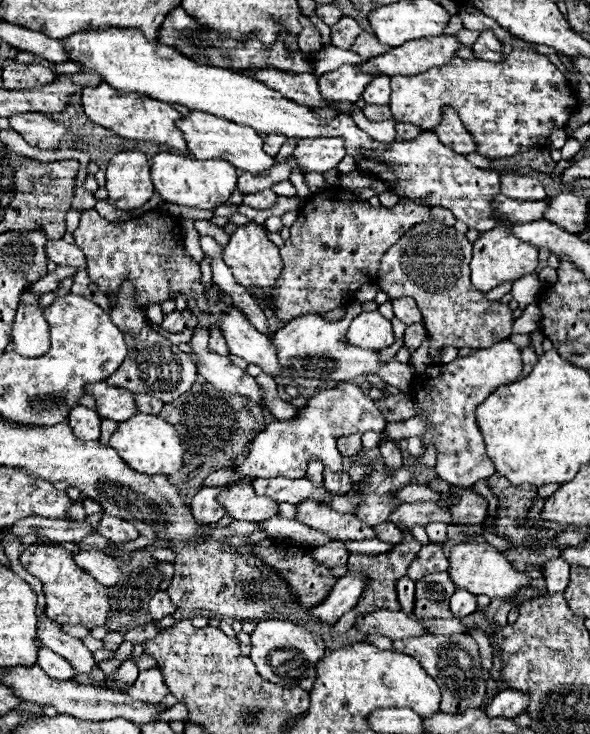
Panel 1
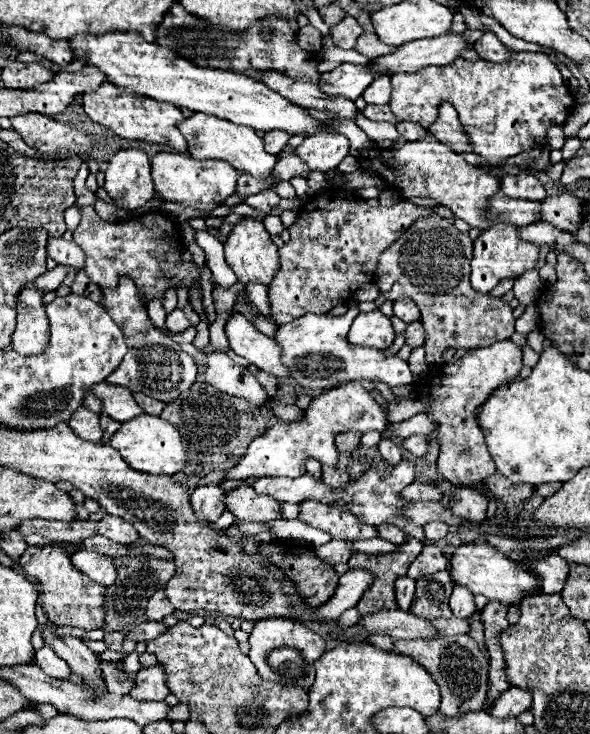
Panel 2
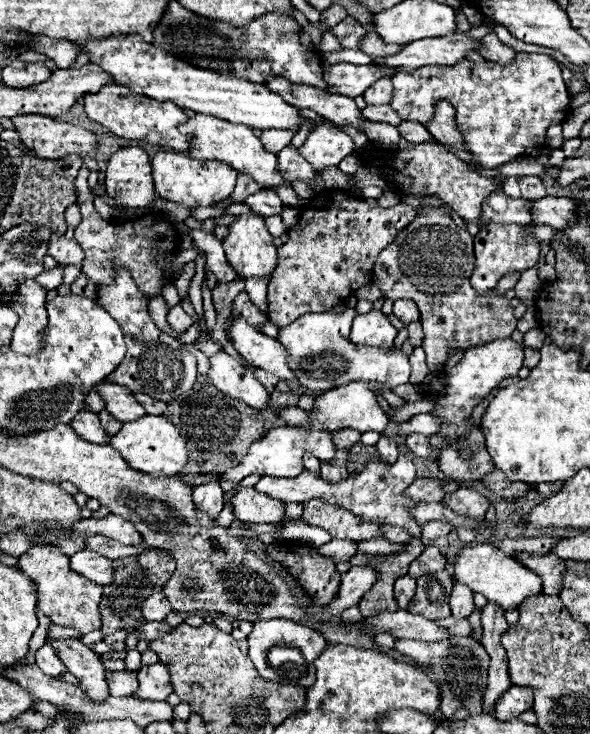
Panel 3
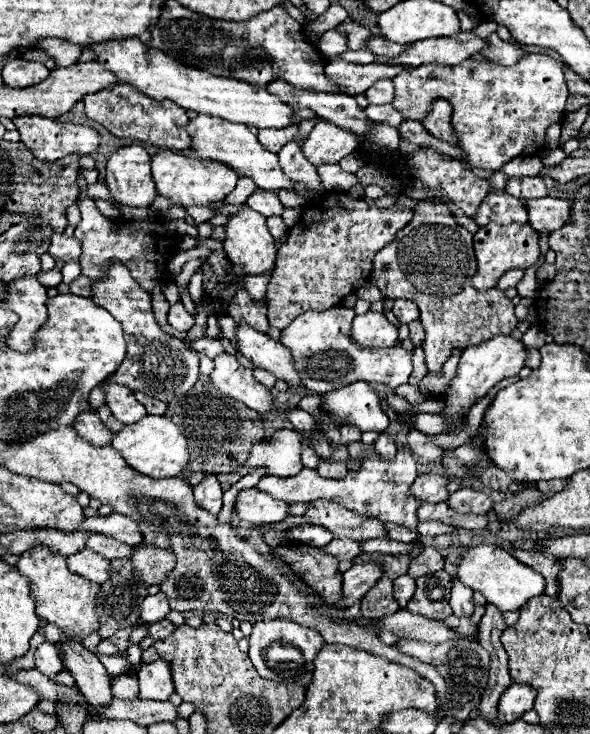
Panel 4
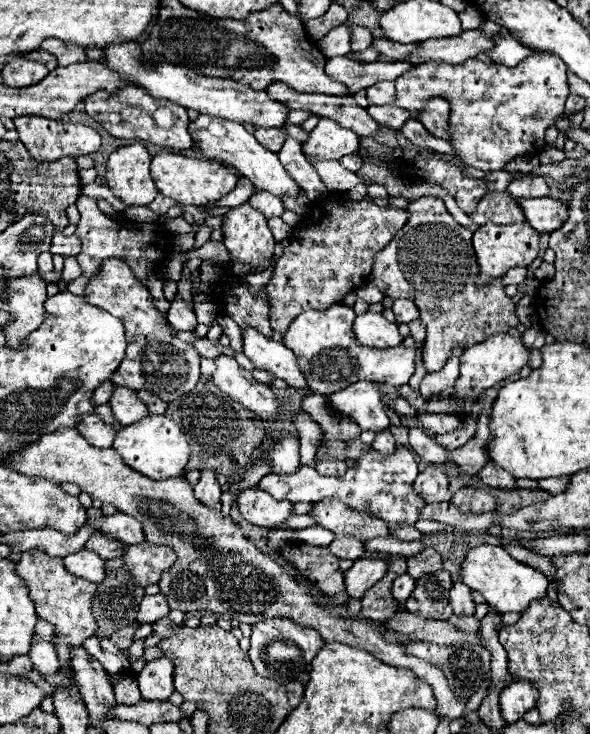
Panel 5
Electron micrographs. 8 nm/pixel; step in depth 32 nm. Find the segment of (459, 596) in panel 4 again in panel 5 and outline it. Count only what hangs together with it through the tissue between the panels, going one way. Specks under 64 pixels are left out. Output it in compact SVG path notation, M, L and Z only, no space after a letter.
M456 582L450 590L450 606L456 616L472 616L474 614L474 602L472 602L472 590L464 586L462 582Z

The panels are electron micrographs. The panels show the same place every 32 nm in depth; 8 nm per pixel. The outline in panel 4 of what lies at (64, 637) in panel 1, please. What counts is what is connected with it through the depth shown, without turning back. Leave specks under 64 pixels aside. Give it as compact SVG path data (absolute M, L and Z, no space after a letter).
M56 642L56 648L62 654L66 670L76 678L76 686L90 702L92 708L106 706L112 700L110 692L110 678L102 662L96 654L84 648L80 642Z

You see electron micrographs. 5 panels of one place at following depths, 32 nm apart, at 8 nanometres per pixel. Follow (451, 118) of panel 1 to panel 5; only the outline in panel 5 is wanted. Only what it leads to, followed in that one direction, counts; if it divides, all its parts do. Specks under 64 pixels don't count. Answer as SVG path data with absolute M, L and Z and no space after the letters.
M432 98L426 102L426 108L418 120L434 136L440 136L442 140L450 140L448 118L450 118L450 104L444 98Z

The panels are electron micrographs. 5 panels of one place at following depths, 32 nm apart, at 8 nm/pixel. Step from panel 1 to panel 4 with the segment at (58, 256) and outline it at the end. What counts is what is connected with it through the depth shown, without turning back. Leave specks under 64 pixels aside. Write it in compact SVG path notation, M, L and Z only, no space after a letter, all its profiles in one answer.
M52 234L48 254L62 262L78 262L82 256L82 248L76 238L66 238L64 234Z

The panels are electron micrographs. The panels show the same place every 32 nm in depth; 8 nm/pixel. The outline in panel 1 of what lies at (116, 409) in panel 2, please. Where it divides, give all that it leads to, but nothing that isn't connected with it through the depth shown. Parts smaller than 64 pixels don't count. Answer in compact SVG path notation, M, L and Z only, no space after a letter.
M92 382L86 386L86 394L96 400L100 418L124 422L130 416L138 414L134 404L134 394L124 388L112 388L106 382Z

